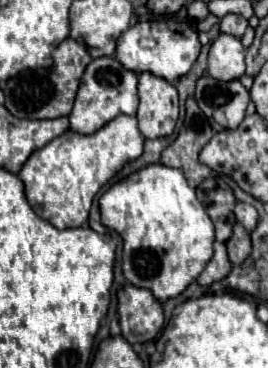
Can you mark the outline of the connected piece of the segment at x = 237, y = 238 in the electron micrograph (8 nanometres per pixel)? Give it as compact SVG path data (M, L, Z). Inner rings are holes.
M236 223L234 229L232 229L232 237L226 241L226 247L228 247L230 263L232 263L232 265L242 265L242 261L244 261L244 259L250 255L250 251L252 251L250 233L248 233L240 223Z

